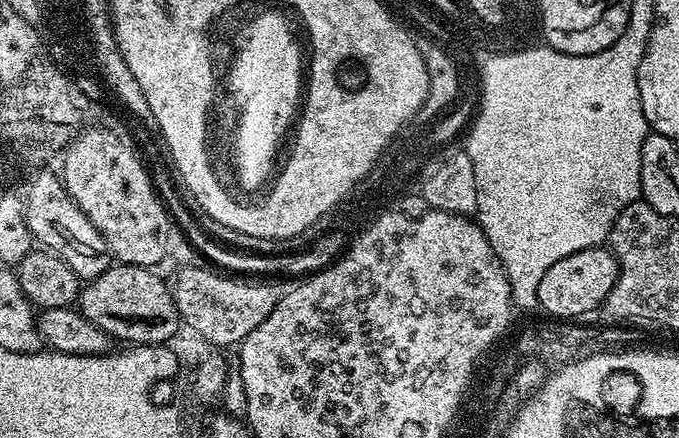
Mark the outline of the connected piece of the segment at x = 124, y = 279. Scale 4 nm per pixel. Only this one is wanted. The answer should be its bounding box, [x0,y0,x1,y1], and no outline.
[78,263,182,346]

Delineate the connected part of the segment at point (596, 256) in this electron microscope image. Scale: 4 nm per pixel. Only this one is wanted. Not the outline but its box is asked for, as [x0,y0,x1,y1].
[536,246,620,322]

